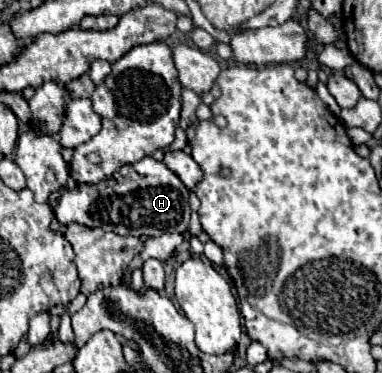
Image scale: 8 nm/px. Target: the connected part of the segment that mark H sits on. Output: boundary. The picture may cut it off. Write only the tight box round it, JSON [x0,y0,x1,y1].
[54,156,190,236]

